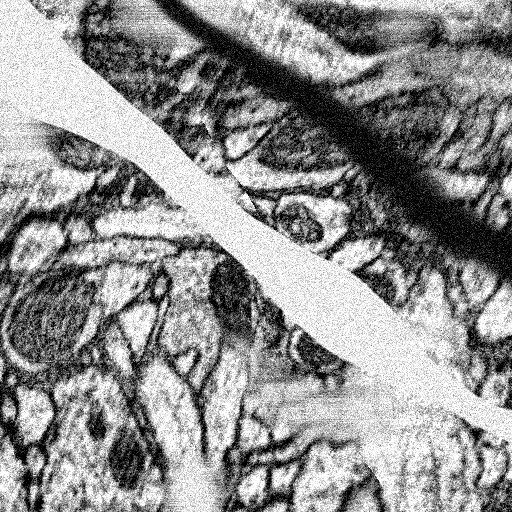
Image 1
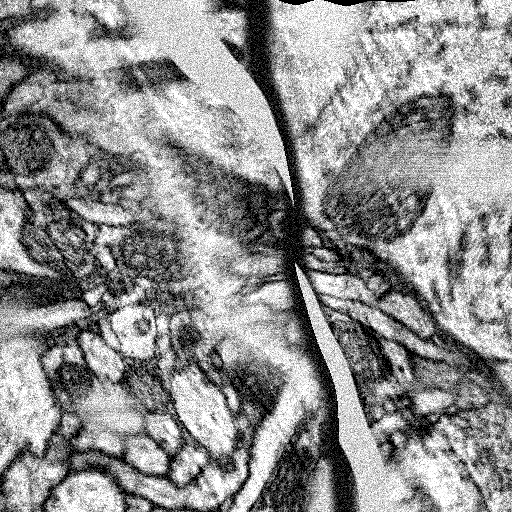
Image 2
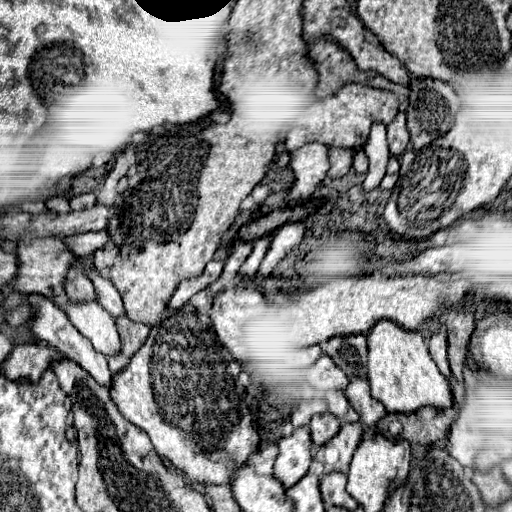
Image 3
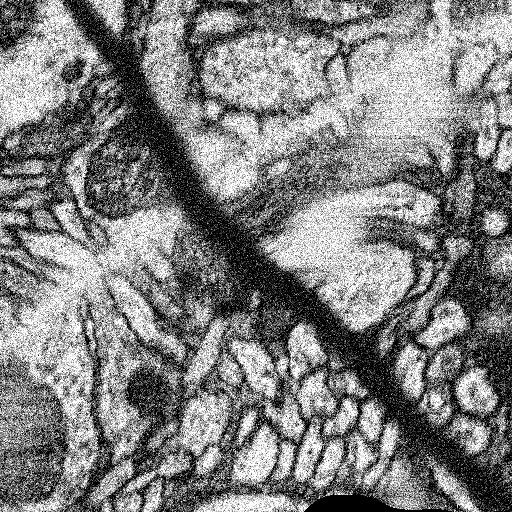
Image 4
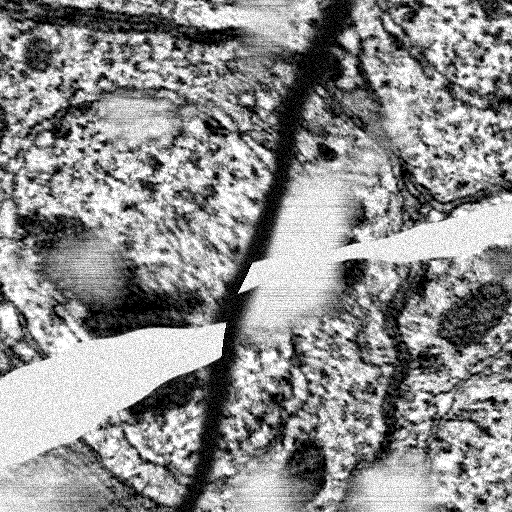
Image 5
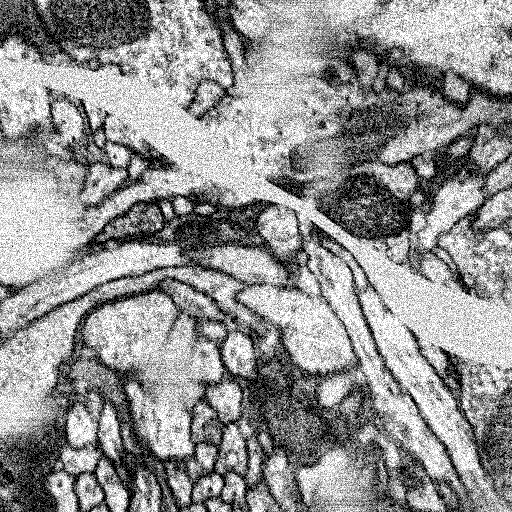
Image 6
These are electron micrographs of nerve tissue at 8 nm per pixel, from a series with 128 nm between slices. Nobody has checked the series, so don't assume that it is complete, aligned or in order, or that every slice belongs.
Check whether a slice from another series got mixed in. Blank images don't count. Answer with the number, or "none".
5

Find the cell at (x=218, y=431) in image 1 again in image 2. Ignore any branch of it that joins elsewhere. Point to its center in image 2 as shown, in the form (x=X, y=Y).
(x=206, y=417)

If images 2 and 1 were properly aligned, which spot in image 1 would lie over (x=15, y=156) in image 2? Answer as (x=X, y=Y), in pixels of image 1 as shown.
(x=398, y=127)

